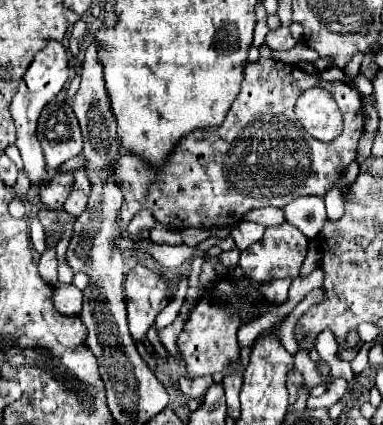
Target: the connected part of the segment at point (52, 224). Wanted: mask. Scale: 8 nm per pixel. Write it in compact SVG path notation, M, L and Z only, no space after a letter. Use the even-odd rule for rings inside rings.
M39 210L37 218L47 232L47 248L55 248L63 236L63 226L75 222L75 218L65 210Z

